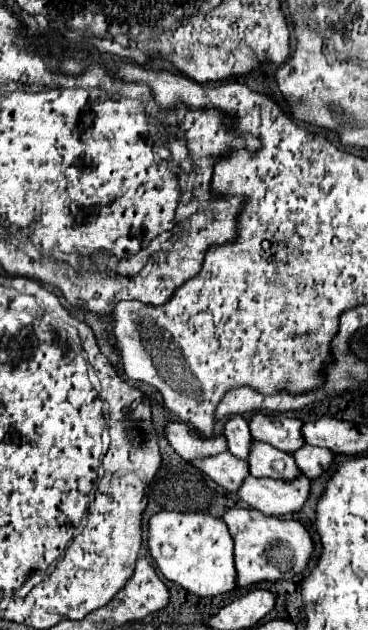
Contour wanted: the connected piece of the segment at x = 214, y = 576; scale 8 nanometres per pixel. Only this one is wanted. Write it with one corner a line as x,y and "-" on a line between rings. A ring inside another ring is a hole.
160,511
148,519
148,551
158,571
196,597
214,597
234,589
234,543
228,527
206,513

